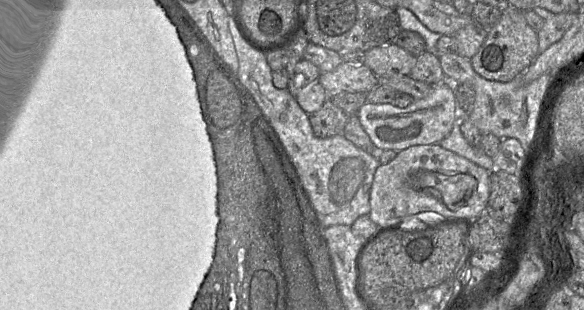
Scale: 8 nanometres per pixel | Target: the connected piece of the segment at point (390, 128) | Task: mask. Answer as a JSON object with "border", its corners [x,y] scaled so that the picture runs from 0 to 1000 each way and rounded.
{"border":[[[774,268],[741,277],[724,319],[685,348],[671,335],[623,332],[610,365],[644,481],[685,490],[712,468],[748,465],[765,442],[783,387],[783,326]]]}

